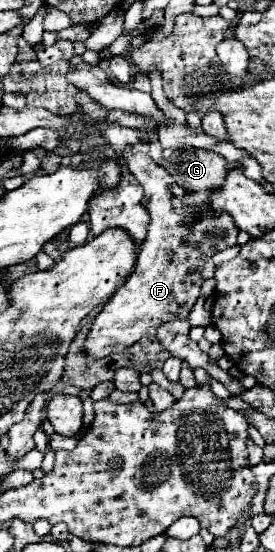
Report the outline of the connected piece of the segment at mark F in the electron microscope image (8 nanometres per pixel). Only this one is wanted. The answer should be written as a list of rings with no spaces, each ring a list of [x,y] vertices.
[[[80,92],[74,98],[78,112],[82,114],[82,120],[94,124],[98,132],[106,138],[108,146],[116,152],[116,156],[124,158],[128,170],[142,184],[144,194],[150,200],[148,202],[150,228],[142,244],[142,250],[138,254],[136,270],[124,282],[124,286],[118,288],[114,296],[104,304],[94,324],[90,326],[90,332],[84,342],[84,352],[88,356],[106,358],[114,352],[122,352],[124,348],[132,346],[134,342],[154,332],[164,322],[188,318],[192,306],[200,296],[200,286],[204,282],[200,276],[204,262],[208,262],[216,252],[234,246],[238,230],[230,214],[222,214],[222,216],[208,214],[208,218],[200,218],[200,222],[196,222],[196,226],[188,230],[188,226],[182,224],[184,190],[180,190],[180,186],[176,186],[176,182],[170,180],[170,174],[164,168],[160,168],[156,162],[152,162],[148,152],[142,148],[142,144],[148,142],[148,134],[106,122],[108,110],[100,106],[94,98],[90,98],[90,94],[86,92]]]

